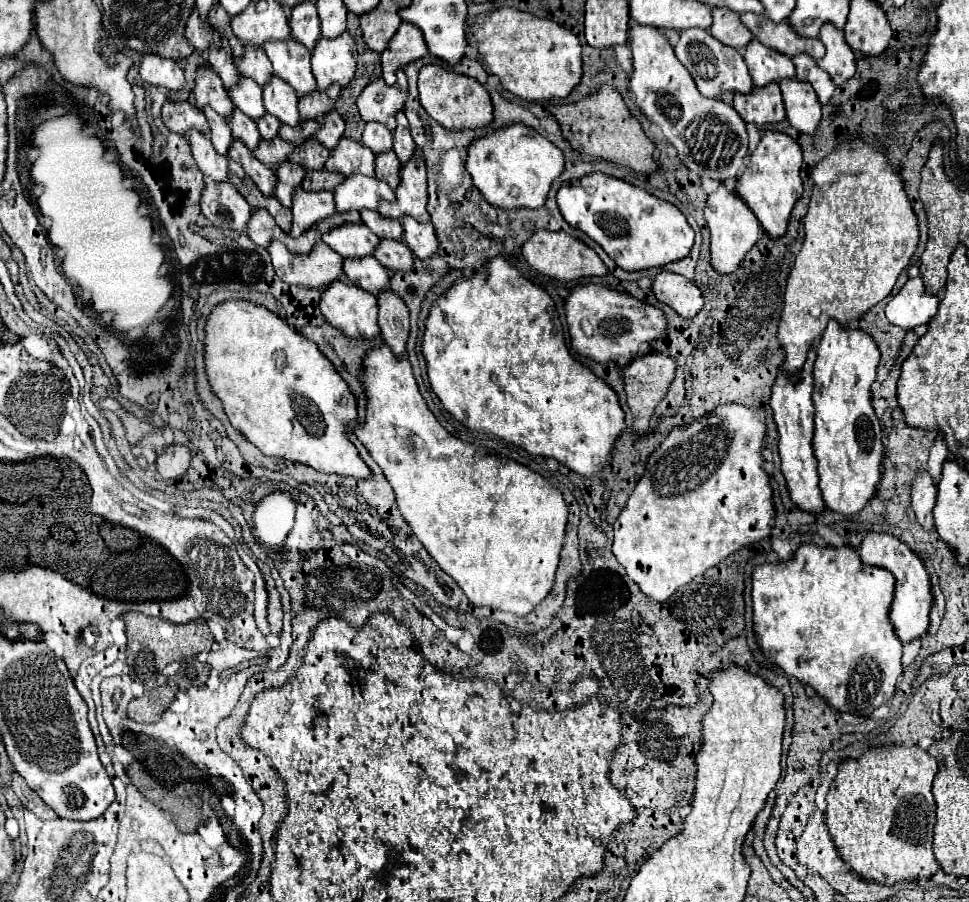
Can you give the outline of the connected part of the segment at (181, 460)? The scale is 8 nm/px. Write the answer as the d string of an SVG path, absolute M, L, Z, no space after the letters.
M168 446L156 460L156 470L164 480L180 480L190 468L192 452L188 446Z

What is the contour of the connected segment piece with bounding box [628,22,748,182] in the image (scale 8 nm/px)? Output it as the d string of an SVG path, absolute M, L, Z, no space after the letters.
M632 22L628 44L634 56L630 90L636 96L636 104L650 122L660 126L666 140L678 150L678 158L684 166L696 176L712 178L716 182L738 178L744 168L744 158L748 156L746 122L740 114L736 114L730 104L704 98L696 90L692 76L674 56L664 30Z

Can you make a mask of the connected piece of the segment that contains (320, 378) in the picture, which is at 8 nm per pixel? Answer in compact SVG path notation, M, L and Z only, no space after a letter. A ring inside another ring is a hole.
M228 300L214 306L204 330L204 362L210 390L222 400L230 424L240 430L248 442L252 442L266 456L300 462L328 474L354 478L370 476L368 466L344 434L346 424L356 424L356 398L314 342L308 342L308 338L288 326L278 314L246 300ZM304 402L310 402L310 412L302 408Z

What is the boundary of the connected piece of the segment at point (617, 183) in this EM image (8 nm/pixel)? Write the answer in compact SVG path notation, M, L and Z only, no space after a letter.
M602 172L564 182L558 190L558 208L572 228L590 236L620 268L630 272L682 260L694 244L694 230L674 204Z

